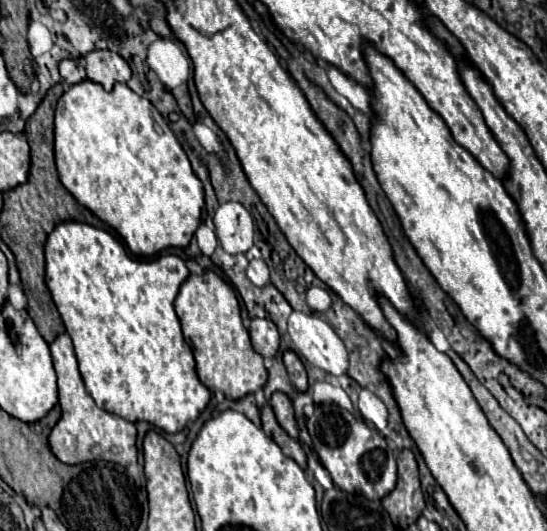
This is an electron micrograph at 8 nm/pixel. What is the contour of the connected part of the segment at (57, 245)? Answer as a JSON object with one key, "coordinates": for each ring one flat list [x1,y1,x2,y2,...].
{"coordinates":[[63,221,47,235,45,263,47,287,65,329,73,339,83,383,97,407,127,421,149,421,167,433,177,433,189,421,197,419,207,407,211,391,195,373,193,351,183,339,173,309,179,287,189,275,185,261,177,255,161,255,151,261,141,261,127,255,123,243,111,233,85,223]]}

